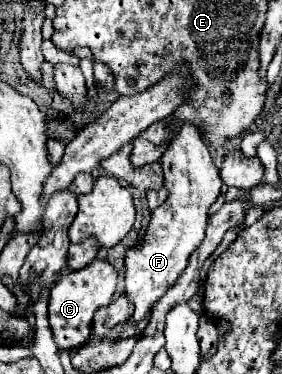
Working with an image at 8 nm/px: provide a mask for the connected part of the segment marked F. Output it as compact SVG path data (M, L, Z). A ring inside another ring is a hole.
M169 116L171 140L167 152L161 156L161 168L165 176L165 188L169 192L167 200L151 212L143 244L139 248L131 246L125 256L125 294L131 298L135 312L129 316L121 336L133 336L135 324L145 320L153 304L175 284L181 272L187 268L191 252L201 244L207 226L207 208L215 202L221 190L221 176L217 166L213 166L207 144L201 140L199 130L193 124L181 122Z

